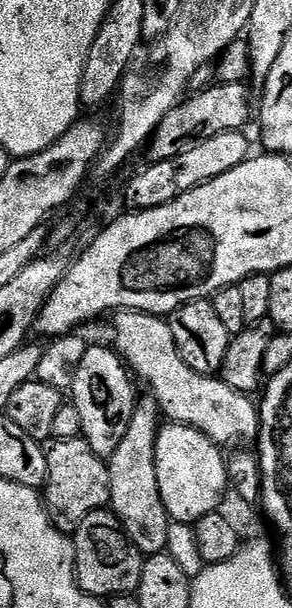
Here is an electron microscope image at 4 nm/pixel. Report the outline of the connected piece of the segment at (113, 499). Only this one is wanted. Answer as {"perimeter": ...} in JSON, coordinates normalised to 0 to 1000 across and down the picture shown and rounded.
{"perimeter":[[[497,651],[455,673],[449,697],[435,697],[435,717],[408,724],[408,737],[366,757],[373,768],[373,832],[401,847],[418,872],[455,891],[486,913],[568,910],[575,868],[586,860],[558,816],[545,816],[545,783],[531,776],[531,730],[538,711],[555,699],[558,683],[538,660],[521,651]]]}

